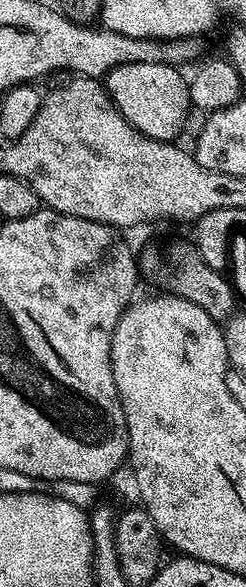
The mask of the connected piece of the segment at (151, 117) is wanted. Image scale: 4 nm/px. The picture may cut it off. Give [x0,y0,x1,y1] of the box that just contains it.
[105,64,193,142]

